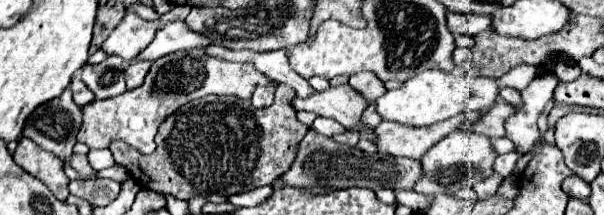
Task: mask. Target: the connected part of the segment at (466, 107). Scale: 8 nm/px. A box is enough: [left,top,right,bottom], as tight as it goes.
[376,65,538,127]

